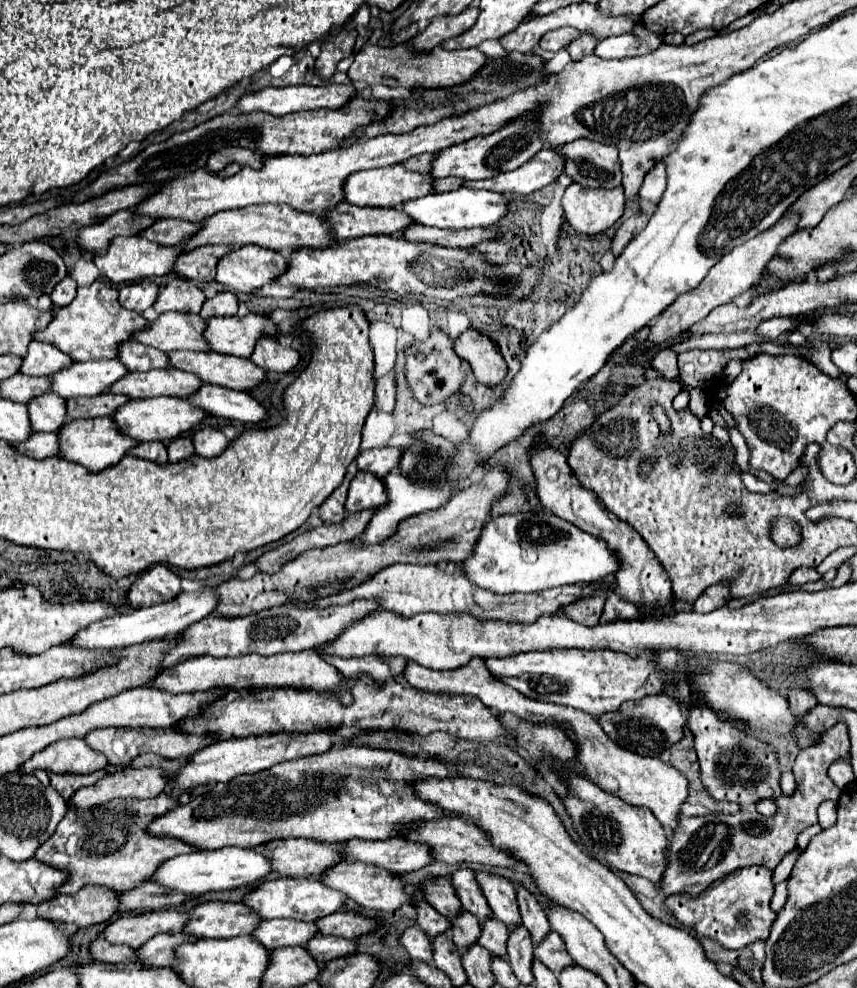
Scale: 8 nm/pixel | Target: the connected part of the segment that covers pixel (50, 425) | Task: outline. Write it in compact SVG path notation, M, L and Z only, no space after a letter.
M47 392L29 400L27 412L35 432L57 432L65 422L65 400Z

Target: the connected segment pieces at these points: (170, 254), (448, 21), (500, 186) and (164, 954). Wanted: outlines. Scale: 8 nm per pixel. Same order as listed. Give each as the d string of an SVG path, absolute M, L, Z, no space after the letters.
M127 236L127 238L117 238L113 244L109 244L107 252L101 256L95 256L95 266L103 276L107 276L111 282L133 282L149 276L163 276L173 270L173 262L179 256L177 246L161 246L155 242L149 242L147 238L141 236Z
M473 6L465 8L465 12L457 16L437 16L437 20L431 20L429 26L411 40L411 46L417 48L419 52L429 52L431 48L439 46L443 40L459 36L461 32L471 28L477 16L479 16L479 10Z
M543 148L533 156L533 160L525 162L521 168L513 172L503 172L489 180L469 182L465 180L463 186L467 188L481 188L501 192L515 192L515 194L533 194L547 184L555 182L557 176L563 172L563 158L553 148Z
M159 934L135 950L137 960L147 966L171 966L175 960L173 948L189 940L195 940L195 938L187 934Z

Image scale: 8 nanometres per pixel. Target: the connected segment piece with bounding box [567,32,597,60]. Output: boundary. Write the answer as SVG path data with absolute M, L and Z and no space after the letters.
M589 32L581 34L577 40L573 40L573 44L569 44L569 54L573 60L581 60L585 54L593 52L597 46L597 40L593 40L593 36L589 36Z

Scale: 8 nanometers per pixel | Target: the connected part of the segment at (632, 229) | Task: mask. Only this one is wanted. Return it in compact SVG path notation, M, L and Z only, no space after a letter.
M639 214L627 218L627 220L621 224L621 228L615 232L613 240L611 240L611 250L613 250L613 254L619 256L619 254L623 252L623 248L625 248L645 226L647 226L647 218L643 218L643 216L639 216Z

